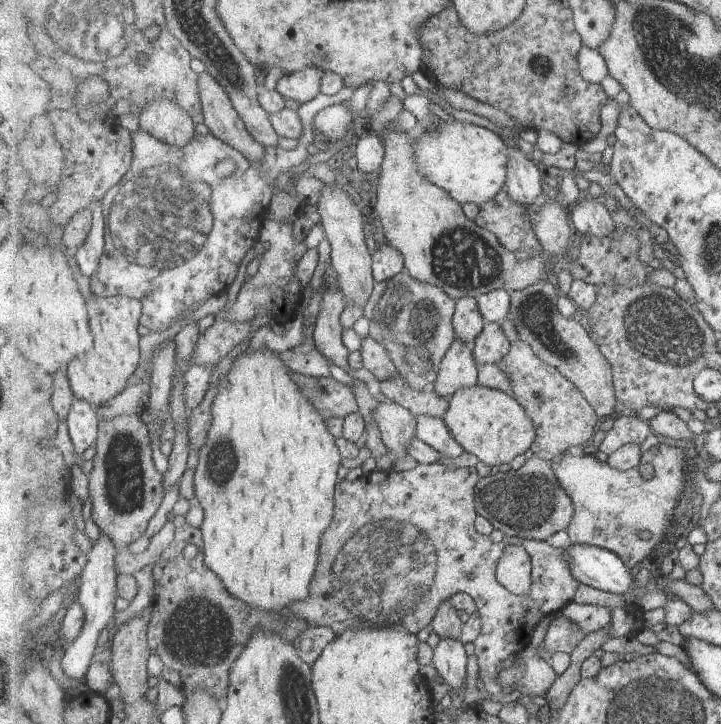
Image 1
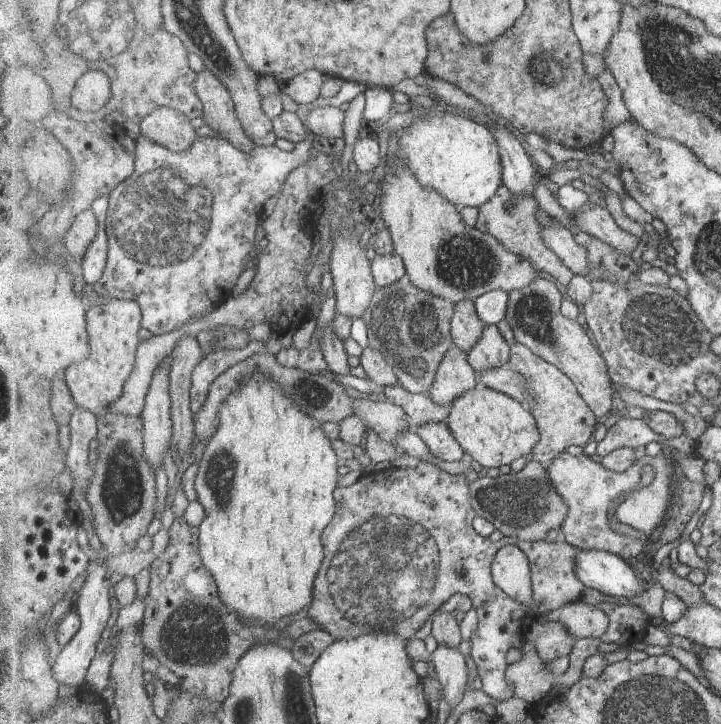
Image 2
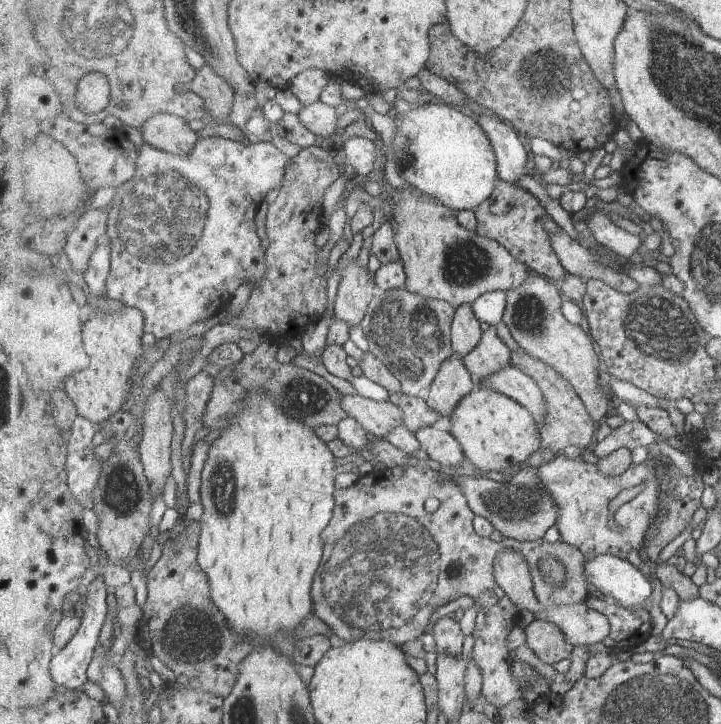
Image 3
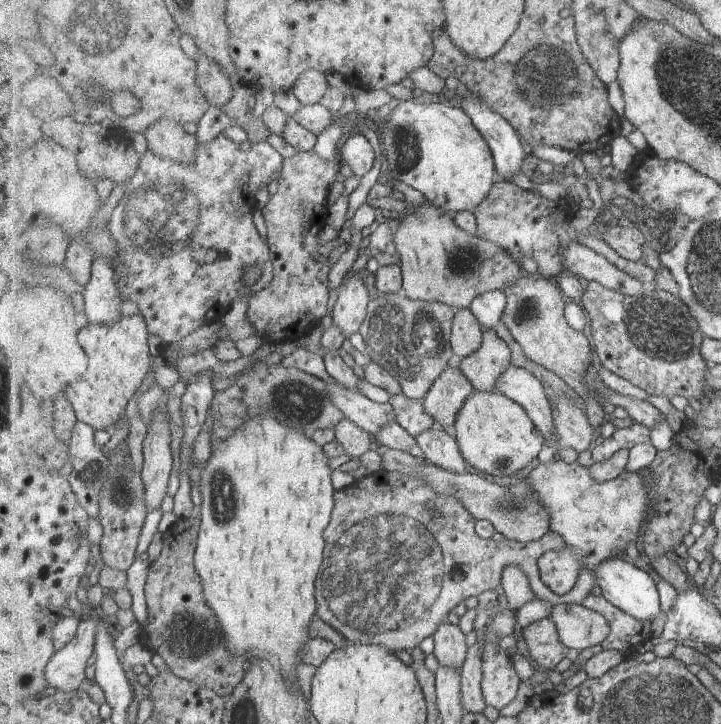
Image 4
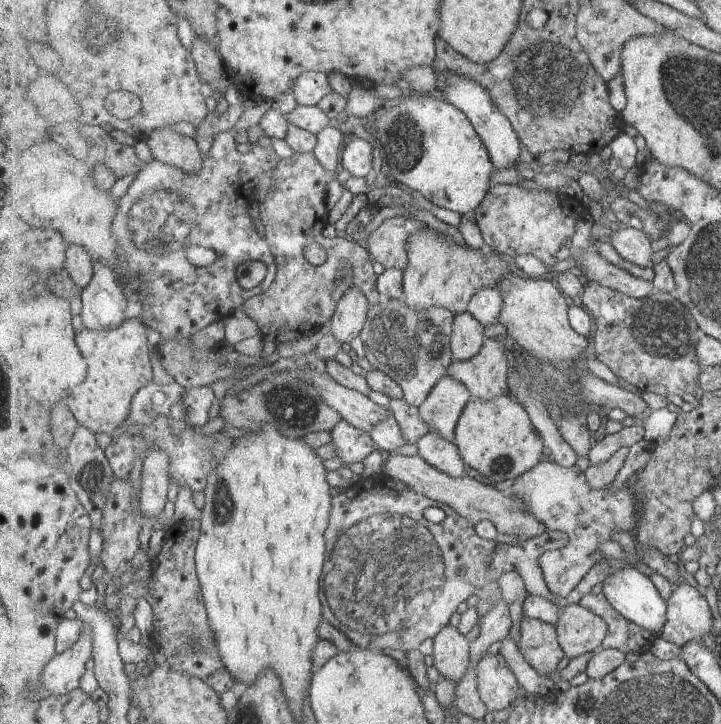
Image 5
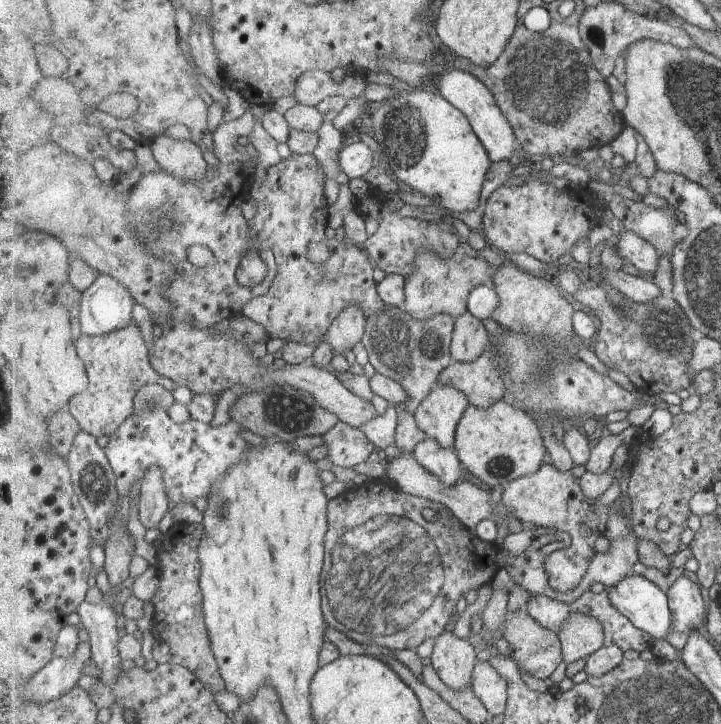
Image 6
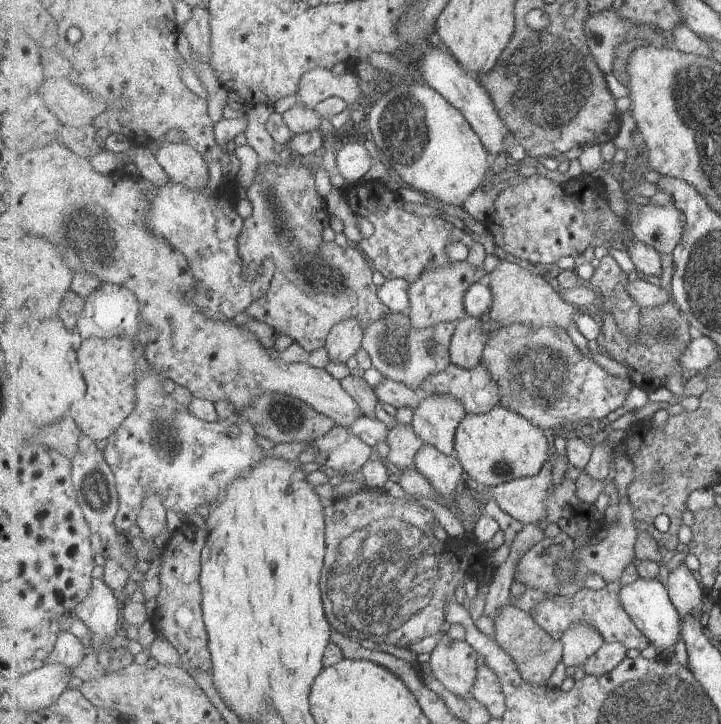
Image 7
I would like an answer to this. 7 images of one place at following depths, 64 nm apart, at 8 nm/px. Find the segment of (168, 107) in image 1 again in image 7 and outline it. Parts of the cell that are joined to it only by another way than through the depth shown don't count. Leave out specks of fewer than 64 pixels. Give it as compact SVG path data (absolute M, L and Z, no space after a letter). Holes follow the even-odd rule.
M157 139L153 156L161 164L170 180L183 183L187 188L204 189L209 184L209 170L203 156L189 144L171 143Z

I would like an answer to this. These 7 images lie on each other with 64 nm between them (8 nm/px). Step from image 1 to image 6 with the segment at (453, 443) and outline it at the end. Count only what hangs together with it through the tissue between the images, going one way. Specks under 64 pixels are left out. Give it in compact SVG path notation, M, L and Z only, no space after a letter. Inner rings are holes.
M428 437L423 444L419 444L413 455L421 466L437 476L439 484L453 486L465 477L455 445L443 448L435 438Z

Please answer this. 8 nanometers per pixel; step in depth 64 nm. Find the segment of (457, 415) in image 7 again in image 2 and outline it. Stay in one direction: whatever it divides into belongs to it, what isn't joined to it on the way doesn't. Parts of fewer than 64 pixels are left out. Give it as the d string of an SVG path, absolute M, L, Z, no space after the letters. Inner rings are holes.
M456 345L441 364L430 396L437 405L451 408L460 395L478 386L478 374L468 362L468 354Z

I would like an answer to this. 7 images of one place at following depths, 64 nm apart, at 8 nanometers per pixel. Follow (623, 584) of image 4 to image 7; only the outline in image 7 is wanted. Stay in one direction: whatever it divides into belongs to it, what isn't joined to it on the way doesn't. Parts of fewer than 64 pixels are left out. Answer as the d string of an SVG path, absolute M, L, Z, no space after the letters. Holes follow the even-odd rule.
M639 578L633 584L625 584L619 592L619 600L621 606L625 608L625 612L633 619L633 622L644 632L649 638L651 644L660 650L672 653L675 644L679 642L682 636L681 618L677 608L673 606L671 597L669 596L668 585L666 581L657 579Z

